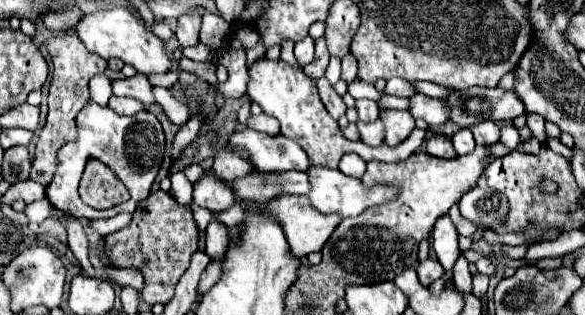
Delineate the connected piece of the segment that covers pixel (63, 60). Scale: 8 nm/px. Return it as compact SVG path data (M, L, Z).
M63 33L63 37L51 37L47 41L47 49L49 49L55 71L49 87L49 115L47 115L45 127L41 129L35 155L33 155L33 167L31 167L31 179L41 185L49 185L51 182L57 167L56 155L59 147L77 137L75 117L83 109L83 105L89 101L89 87L87 87L89 79L95 73L103 73L107 69L107 61L87 51L87 47L79 41L75 33Z

